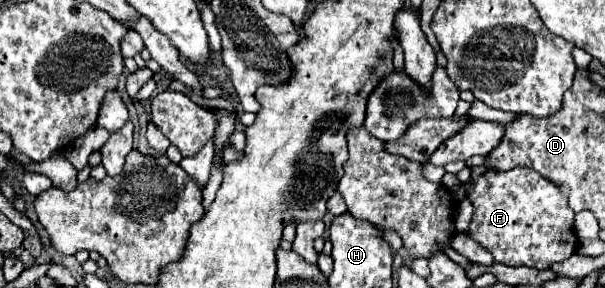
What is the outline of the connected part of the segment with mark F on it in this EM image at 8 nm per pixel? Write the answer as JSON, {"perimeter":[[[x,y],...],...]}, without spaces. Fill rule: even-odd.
{"perimeter":[[[531,168],[481,174],[469,200],[475,206],[469,236],[485,246],[495,262],[545,270],[553,262],[567,260],[577,248],[573,210],[565,204],[559,188]]]}

